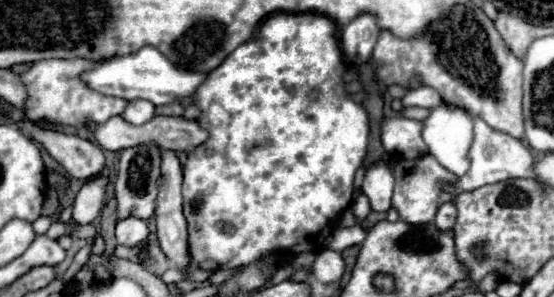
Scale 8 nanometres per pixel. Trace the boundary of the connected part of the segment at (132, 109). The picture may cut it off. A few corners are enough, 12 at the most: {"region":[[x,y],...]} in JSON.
{"region":[[147,100],[129,102],[123,118],[131,124],[145,124],[155,116]]}

